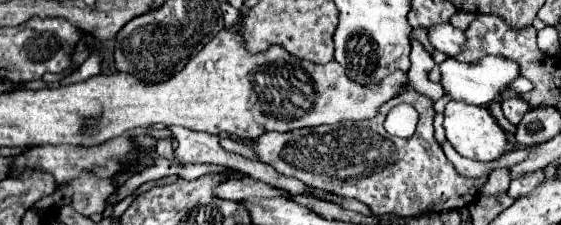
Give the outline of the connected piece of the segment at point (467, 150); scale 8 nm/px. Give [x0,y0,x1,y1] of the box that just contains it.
[444,102,506,162]

